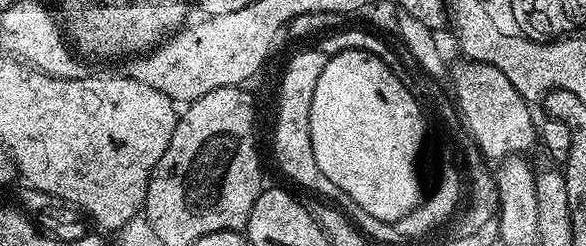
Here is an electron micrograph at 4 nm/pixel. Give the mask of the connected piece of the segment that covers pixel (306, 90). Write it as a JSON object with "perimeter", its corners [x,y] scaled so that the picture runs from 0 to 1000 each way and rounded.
{"perimeter":[[[543,191],[517,199],[503,215],[490,248],[490,285],[476,329],[476,431],[469,443],[469,545],[462,557],[462,589],[469,602],[469,654],[476,687],[503,752],[517,768],[532,768],[532,789],[565,825],[587,813],[578,752],[555,728],[548,679],[541,679],[541,646],[534,646],[534,581],[527,516],[527,451],[534,419],[534,370],[541,354],[541,321],[548,321],[548,289],[555,289],[560,228]]]}

